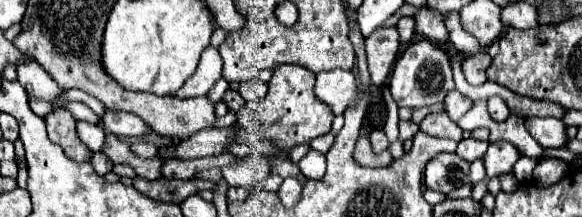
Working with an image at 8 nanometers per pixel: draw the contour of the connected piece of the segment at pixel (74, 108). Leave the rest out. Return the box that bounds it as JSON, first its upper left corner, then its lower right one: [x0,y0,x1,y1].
[62,101,100,123]

